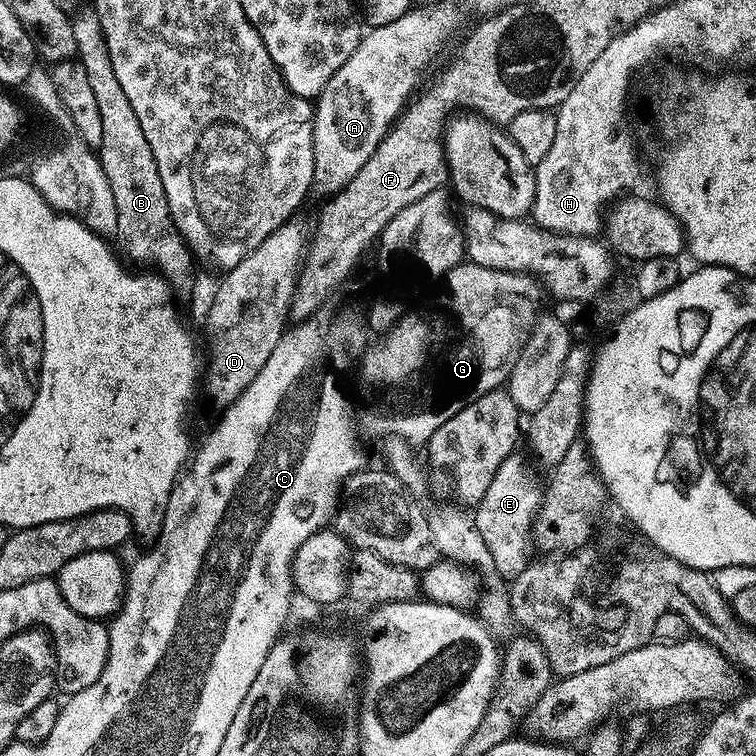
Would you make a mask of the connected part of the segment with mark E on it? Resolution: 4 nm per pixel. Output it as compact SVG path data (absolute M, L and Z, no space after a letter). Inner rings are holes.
M518 454L508 456L472 512L482 542L486 542L486 550L490 550L490 558L494 558L494 566L505 582L516 580L518 574L522 574L522 570L528 568L532 522L542 495L519 456Z

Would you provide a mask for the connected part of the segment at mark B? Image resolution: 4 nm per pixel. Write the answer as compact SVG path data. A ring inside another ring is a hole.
M80 10L75 13L72 29L75 59L86 70L86 78L94 90L98 115L102 117L102 142L98 155L106 182L110 182L110 190L114 193L114 206L118 206L115 247L125 261L145 264L148 267L145 269L155 270L177 293L188 292L192 288L194 257L172 221L162 174L158 174L158 162L154 162L154 150L150 150L150 142L146 142L146 134L142 134L142 125L138 123L138 114L134 114L134 106L130 106L130 98L126 98L114 74L110 50L106 50L106 34L102 34L102 22L95 10Z

